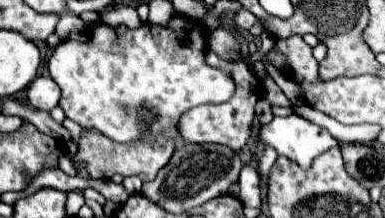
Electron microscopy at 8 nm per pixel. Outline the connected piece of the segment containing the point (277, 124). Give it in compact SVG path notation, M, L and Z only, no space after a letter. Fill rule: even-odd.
M299 114L273 118L267 126L261 128L259 140L259 154L263 152L263 144L269 144L279 154L297 162L301 168L309 168L313 158L317 158L321 152L341 144L325 128L301 118Z

